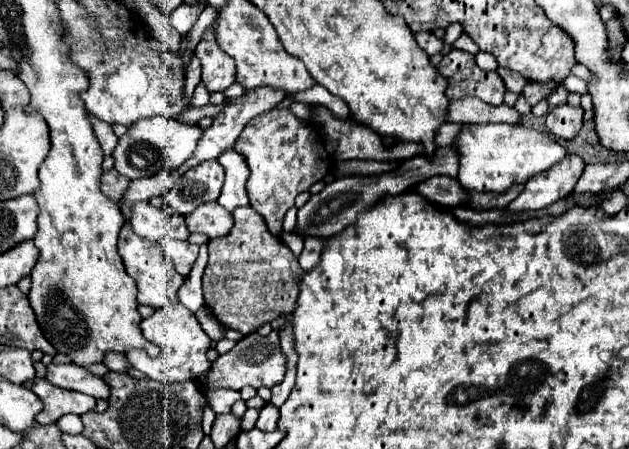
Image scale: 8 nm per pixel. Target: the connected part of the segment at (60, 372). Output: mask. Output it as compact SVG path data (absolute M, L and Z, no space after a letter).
M49 364L47 366L47 380L59 388L75 390L89 394L93 398L109 400L109 386L103 378L91 374L87 368L75 364Z

